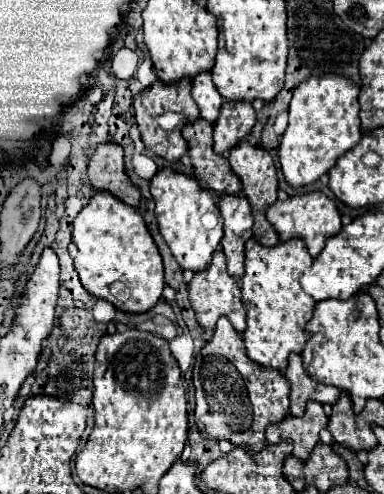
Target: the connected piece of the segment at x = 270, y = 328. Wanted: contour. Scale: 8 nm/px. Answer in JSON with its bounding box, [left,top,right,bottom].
[240,239,314,371]

